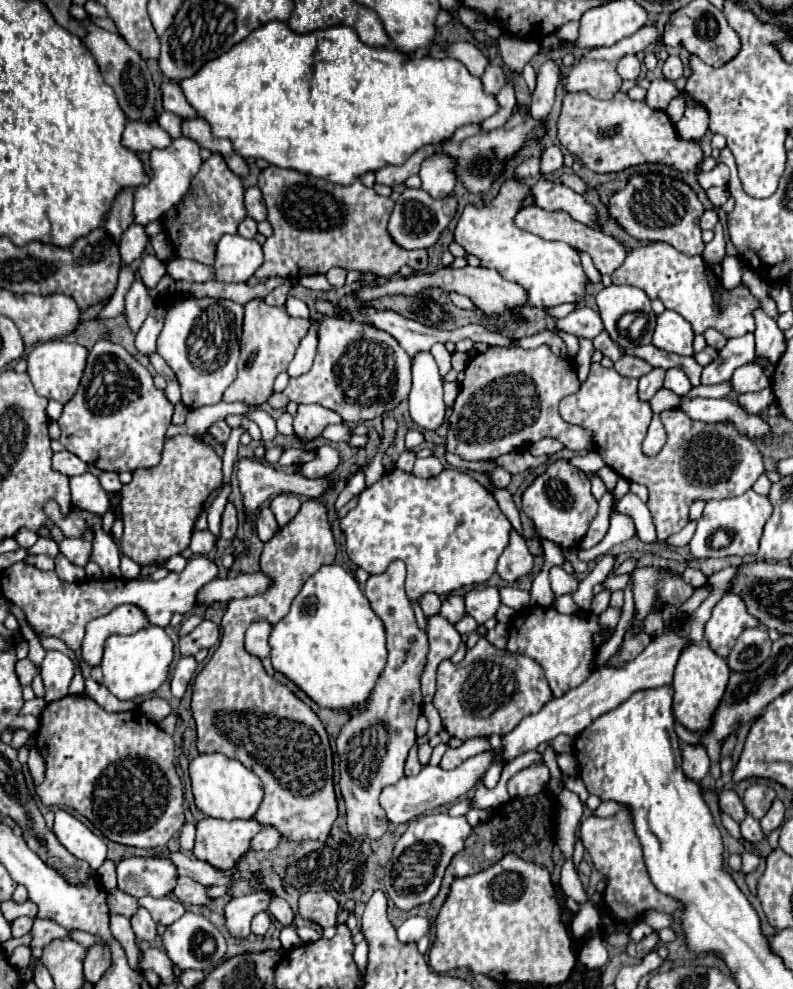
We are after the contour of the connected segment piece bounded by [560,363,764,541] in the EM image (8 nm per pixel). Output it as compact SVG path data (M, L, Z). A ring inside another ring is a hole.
M592 363L588 379L580 391L560 401L560 415L564 421L592 431L598 453L618 475L628 481L636 481L648 487L648 509L652 513L658 539L666 541L670 535L684 529L688 523L688 507L696 499L724 499L742 495L764 473L762 455L758 447L742 437L732 423L704 423L694 421L680 409L668 409L660 413L664 429L668 433L666 445L660 455L648 457L640 445L648 433L652 409L648 401L638 397L638 381L618 375L614 369L604 369L600 363Z

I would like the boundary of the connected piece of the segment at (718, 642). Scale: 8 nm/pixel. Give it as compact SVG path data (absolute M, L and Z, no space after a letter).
M728 591L724 597L716 603L710 621L706 623L706 639L710 643L710 649L726 657L730 649L734 647L738 635L748 627L758 627L760 621L752 615L748 615L744 599L740 595Z

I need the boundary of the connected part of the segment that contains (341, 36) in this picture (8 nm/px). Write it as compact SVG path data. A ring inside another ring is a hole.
M268 21L266 25L260 25L256 31L252 31L252 35L248 35L240 43L236 43L236 47L232 47L224 55L212 59L212 63L204 63L204 67L200 67L200 71L196 71L196 75L192 75L192 79L182 79L180 89L184 91L188 103L196 109L196 115L210 123L212 133L216 137L230 139L234 145L234 151L240 157L244 157L244 159L248 159L248 157L266 159L270 165L296 169L296 171L302 171L302 173L314 175L314 177L330 179L332 183L340 183L340 185L350 185L356 177L360 177L366 171L378 171L386 165L400 165L416 149L420 149L428 143L442 143L448 137L452 137L452 133L458 127L462 127L466 123L482 123L484 119L488 119L490 115L494 115L500 109L496 103L496 97L484 93L480 79L472 77L460 61L450 59L450 57L432 59L428 55L406 57L406 55L402 55L390 47L388 49L386 47L368 47L358 39L356 31L352 27L346 27L346 25L336 25L336 27L318 29L318 31L300 35L300 33L294 33L282 21Z

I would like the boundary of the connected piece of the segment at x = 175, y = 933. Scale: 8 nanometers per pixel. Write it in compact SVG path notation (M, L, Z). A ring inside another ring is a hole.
M186 911L176 923L172 923L162 941L168 957L174 965L180 969L200 969L200 971L212 971L216 969L226 955L226 943L216 943L216 949L212 955L204 955L200 951L200 935L210 935L212 939L224 939L224 935L202 915Z

